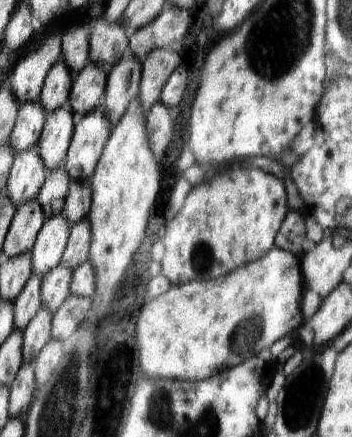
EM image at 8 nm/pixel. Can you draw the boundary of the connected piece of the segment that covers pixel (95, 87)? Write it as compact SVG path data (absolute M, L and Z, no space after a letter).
M90 61L89 66L76 77L71 93L70 108L78 119L103 107L107 85L105 68Z

